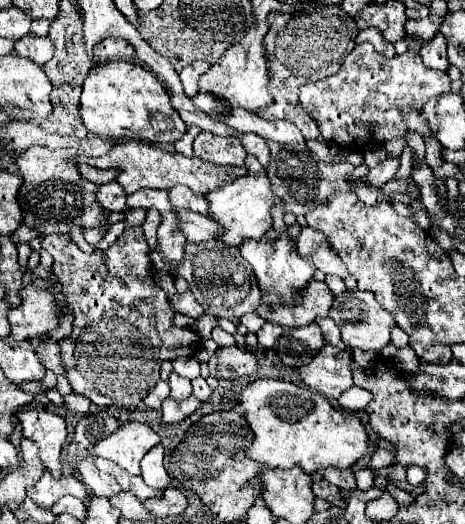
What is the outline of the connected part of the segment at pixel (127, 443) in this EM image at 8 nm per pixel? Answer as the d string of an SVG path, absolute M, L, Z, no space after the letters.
M128 422L122 424L112 436L96 442L90 454L108 458L128 470L130 474L140 474L140 460L144 454L160 442L160 436L146 424Z

